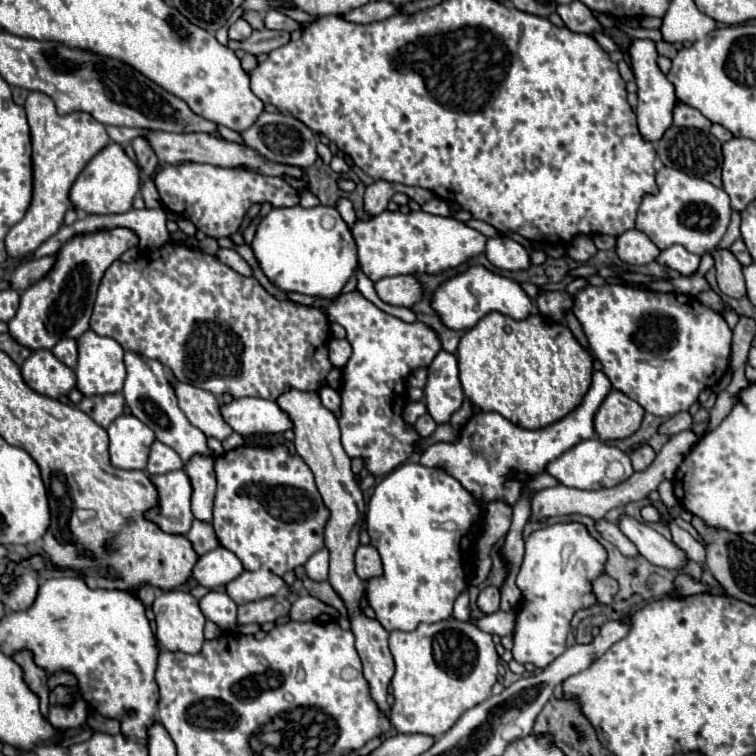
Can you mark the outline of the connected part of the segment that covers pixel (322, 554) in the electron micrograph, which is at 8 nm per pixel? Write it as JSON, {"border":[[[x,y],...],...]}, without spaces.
{"border":[[[320,549],[306,561],[306,575],[312,581],[326,581],[328,579],[328,551]]]}

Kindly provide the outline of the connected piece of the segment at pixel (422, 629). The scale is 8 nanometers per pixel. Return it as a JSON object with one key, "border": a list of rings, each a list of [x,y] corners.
{"border":[[[454,617],[432,623],[420,625],[418,629],[406,631],[392,631],[390,633],[390,651],[394,655],[396,673],[392,677],[392,723],[398,733],[426,733],[432,737],[442,737],[464,711],[482,703],[490,697],[492,685],[498,679],[498,653],[490,633],[484,633],[474,623],[464,623]]]}

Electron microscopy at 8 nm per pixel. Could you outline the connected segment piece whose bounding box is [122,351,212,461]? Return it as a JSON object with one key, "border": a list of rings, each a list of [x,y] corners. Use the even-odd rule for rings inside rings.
{"border":[[[126,351],[124,353],[124,363],[126,363],[126,381],[124,381],[124,389],[122,395],[126,399],[126,405],[130,407],[132,415],[138,417],[140,421],[144,421],[154,433],[156,439],[172,449],[176,449],[176,453],[180,453],[180,457],[184,461],[188,461],[194,453],[202,453],[202,455],[212,455],[210,449],[206,447],[206,435],[196,429],[186,415],[180,411],[178,407],[178,397],[176,391],[166,375],[166,369],[162,363],[148,359],[144,355]]]}

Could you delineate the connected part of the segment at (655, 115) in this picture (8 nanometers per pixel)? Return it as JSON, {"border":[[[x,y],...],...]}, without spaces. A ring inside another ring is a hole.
{"border":[[[634,39],[630,45],[630,59],[632,59],[632,71],[636,77],[638,85],[638,107],[636,107],[636,117],[638,117],[638,129],[644,141],[656,143],[662,139],[662,135],[668,131],[672,125],[672,109],[676,105],[676,95],[674,95],[674,85],[666,79],[666,75],[658,69],[656,65],[656,47],[654,41],[648,39]]]}

